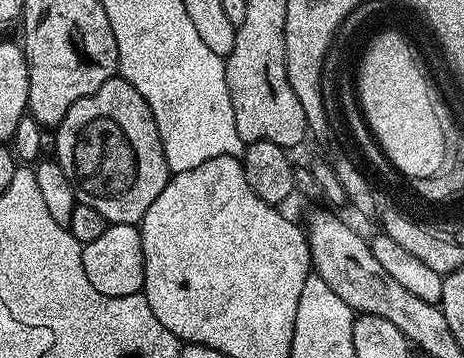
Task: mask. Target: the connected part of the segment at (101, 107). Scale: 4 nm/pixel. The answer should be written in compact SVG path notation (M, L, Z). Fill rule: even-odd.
M121 76L105 80L97 92L77 100L77 104L65 112L54 135L54 157L61 168L65 168L65 176L69 176L76 202L97 208L97 212L101 212L109 224L133 226L142 223L145 212L149 212L149 204L161 196L169 177L161 136L157 132L153 112L149 104L145 104L145 96L141 96L141 92L137 92L137 88L133 88L133 84Z

